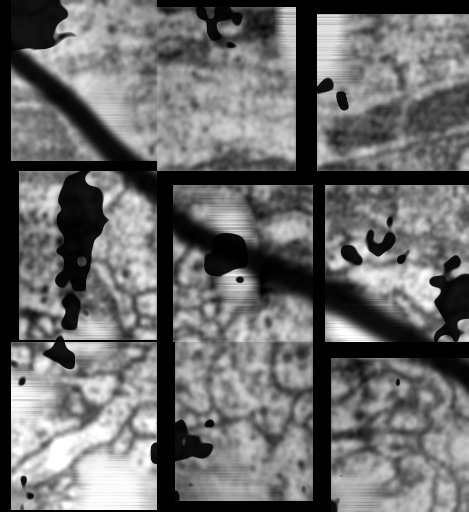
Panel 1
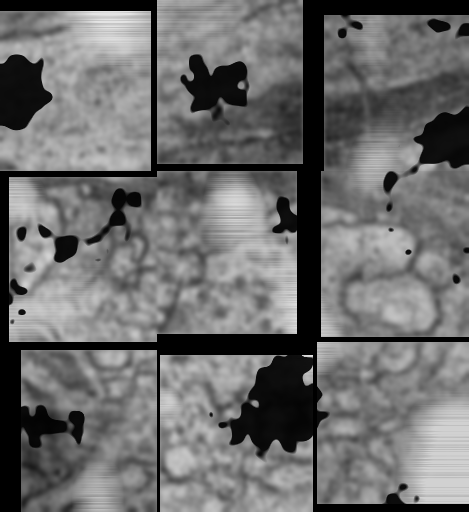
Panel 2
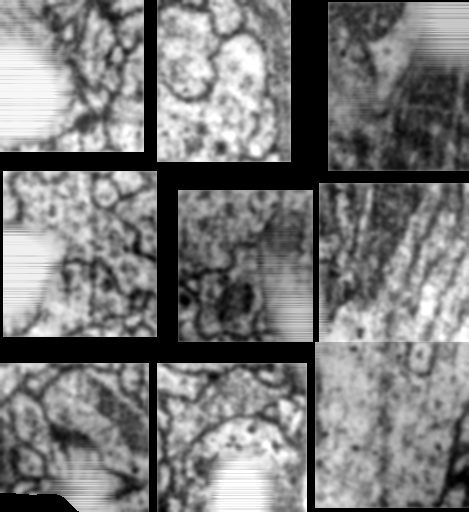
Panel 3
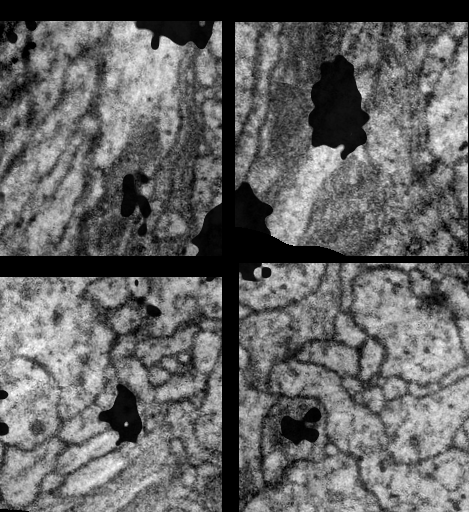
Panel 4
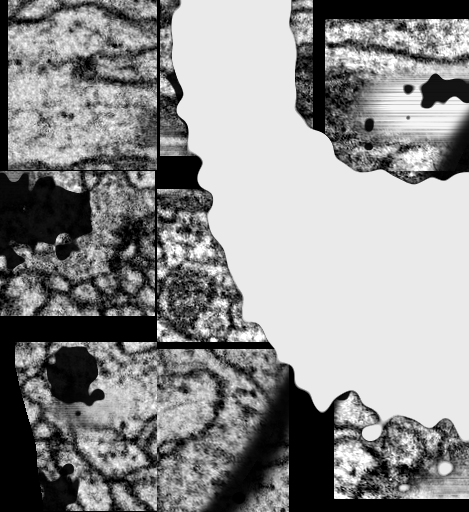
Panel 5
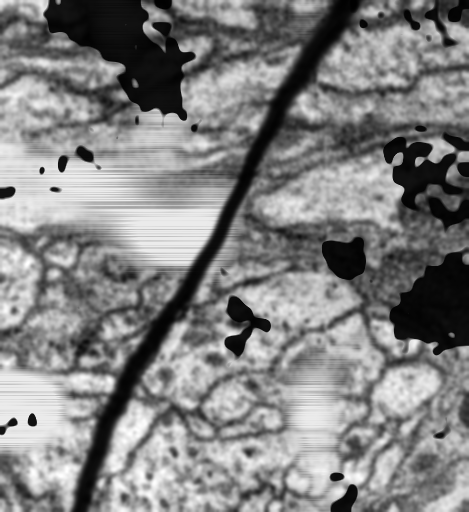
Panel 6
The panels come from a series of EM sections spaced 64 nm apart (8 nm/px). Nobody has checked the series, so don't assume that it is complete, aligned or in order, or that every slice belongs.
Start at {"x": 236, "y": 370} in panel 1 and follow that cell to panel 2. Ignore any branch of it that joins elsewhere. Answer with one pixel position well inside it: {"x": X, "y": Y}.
{"x": 193, "y": 445}

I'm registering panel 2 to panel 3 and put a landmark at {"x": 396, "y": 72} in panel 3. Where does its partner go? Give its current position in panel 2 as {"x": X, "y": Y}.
{"x": 400, "y": 148}

